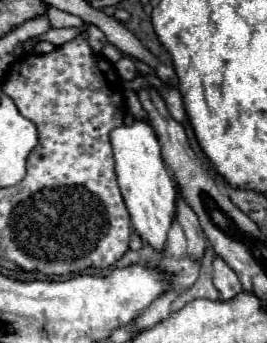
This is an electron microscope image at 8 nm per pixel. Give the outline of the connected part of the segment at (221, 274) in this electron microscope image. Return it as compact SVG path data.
M215 256L211 274L213 274L215 288L221 294L221 300L229 300L229 298L233 298L235 294L241 292L241 282L239 282L237 274L229 268L229 264L221 256Z

